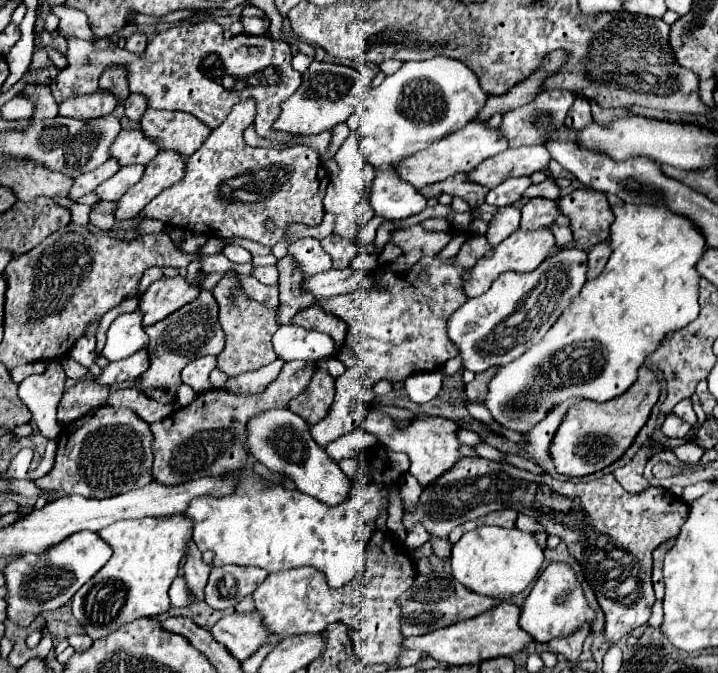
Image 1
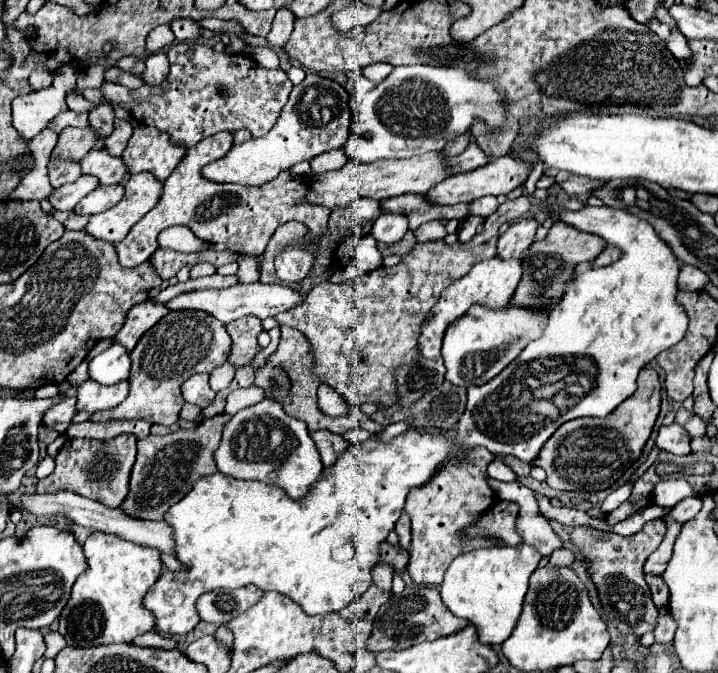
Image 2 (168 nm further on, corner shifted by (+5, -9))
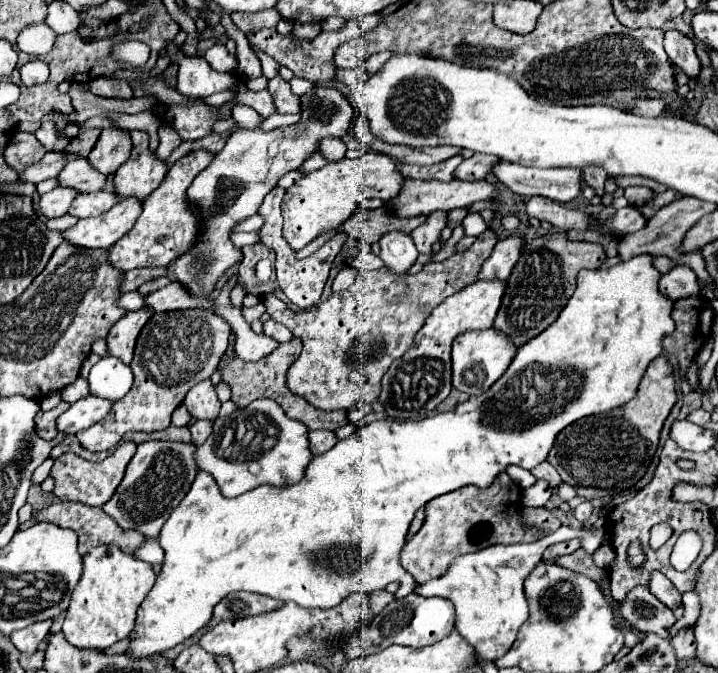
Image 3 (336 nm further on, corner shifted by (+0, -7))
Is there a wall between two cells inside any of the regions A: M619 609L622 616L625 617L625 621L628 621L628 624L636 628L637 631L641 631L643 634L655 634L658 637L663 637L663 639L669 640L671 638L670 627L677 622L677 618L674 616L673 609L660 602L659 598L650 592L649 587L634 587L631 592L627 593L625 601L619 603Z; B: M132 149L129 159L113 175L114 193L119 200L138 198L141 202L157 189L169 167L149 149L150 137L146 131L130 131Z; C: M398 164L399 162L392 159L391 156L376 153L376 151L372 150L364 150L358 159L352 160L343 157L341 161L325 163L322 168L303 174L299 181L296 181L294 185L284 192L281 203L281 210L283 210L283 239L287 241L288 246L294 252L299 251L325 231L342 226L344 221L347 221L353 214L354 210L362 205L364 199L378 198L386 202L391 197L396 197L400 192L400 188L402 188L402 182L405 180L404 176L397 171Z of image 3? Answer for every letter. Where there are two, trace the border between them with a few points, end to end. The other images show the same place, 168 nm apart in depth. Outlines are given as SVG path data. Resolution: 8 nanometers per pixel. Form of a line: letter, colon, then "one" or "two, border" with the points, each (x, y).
A: one
B: one
C: one

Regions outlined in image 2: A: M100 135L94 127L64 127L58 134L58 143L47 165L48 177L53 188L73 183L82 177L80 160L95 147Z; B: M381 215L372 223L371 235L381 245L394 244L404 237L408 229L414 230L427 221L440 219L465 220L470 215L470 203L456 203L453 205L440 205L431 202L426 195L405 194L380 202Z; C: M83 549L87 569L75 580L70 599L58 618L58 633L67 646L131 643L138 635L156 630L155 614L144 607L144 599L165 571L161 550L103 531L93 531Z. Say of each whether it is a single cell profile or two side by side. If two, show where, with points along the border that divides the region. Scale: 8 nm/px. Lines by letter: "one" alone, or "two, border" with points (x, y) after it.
A: two, border (53, 153), (63, 158), (79, 160)
B: two, border (382, 212), (386, 210), (398, 211), (407, 219), (408, 228)
C: one

